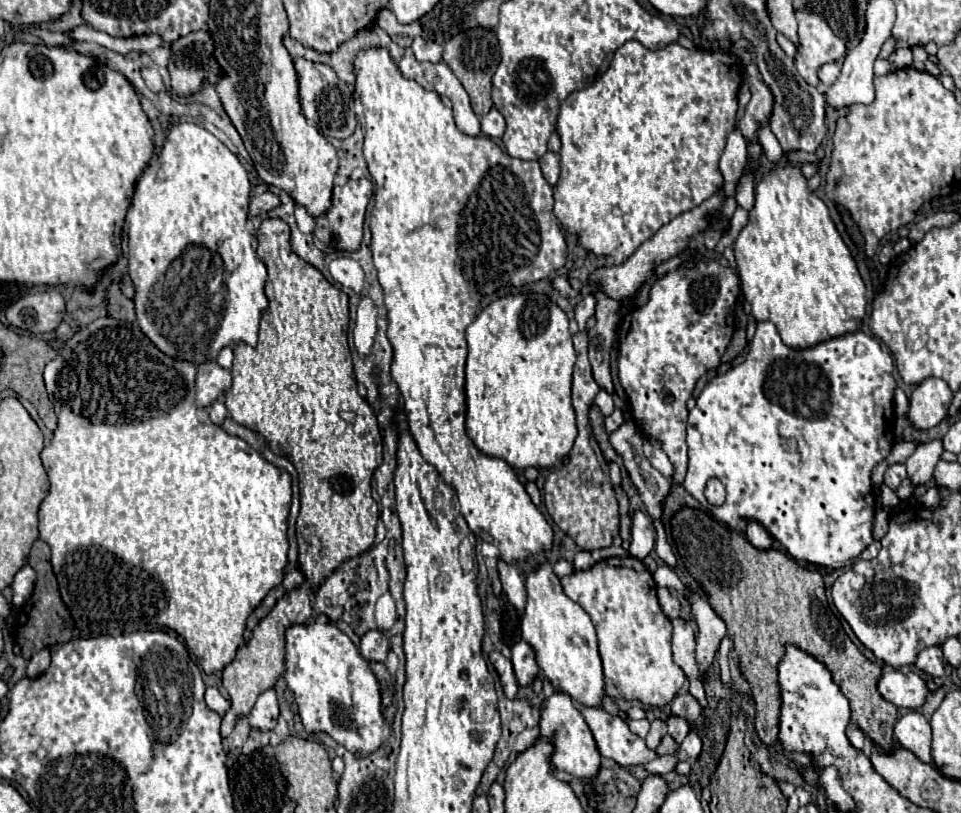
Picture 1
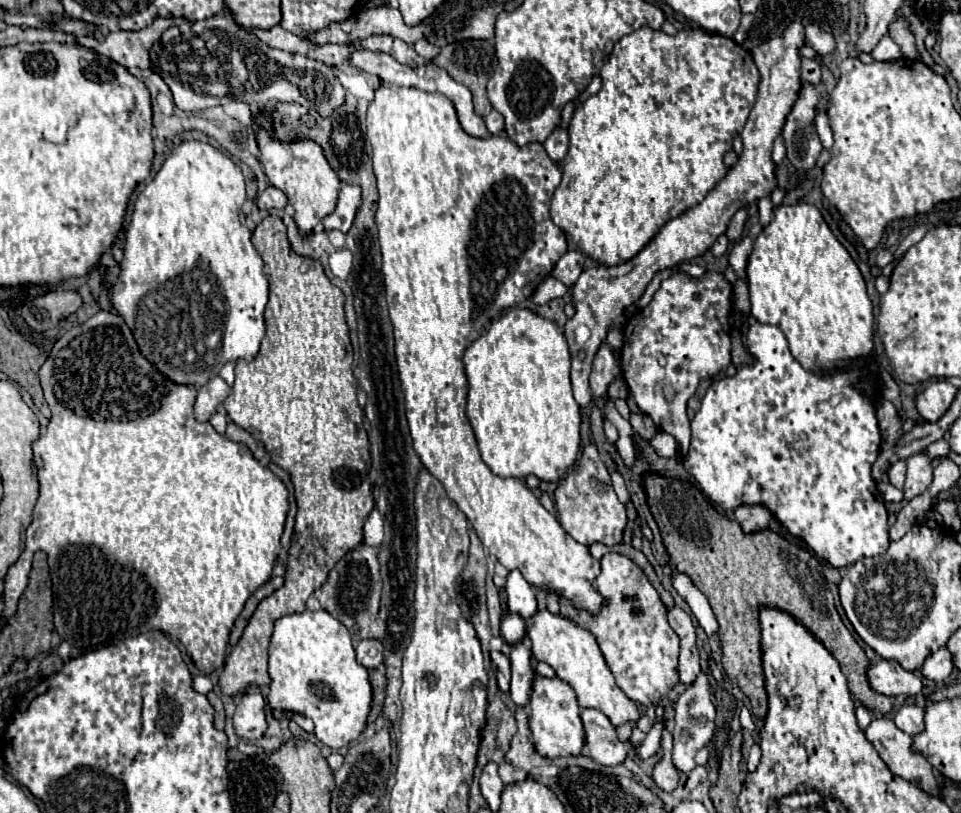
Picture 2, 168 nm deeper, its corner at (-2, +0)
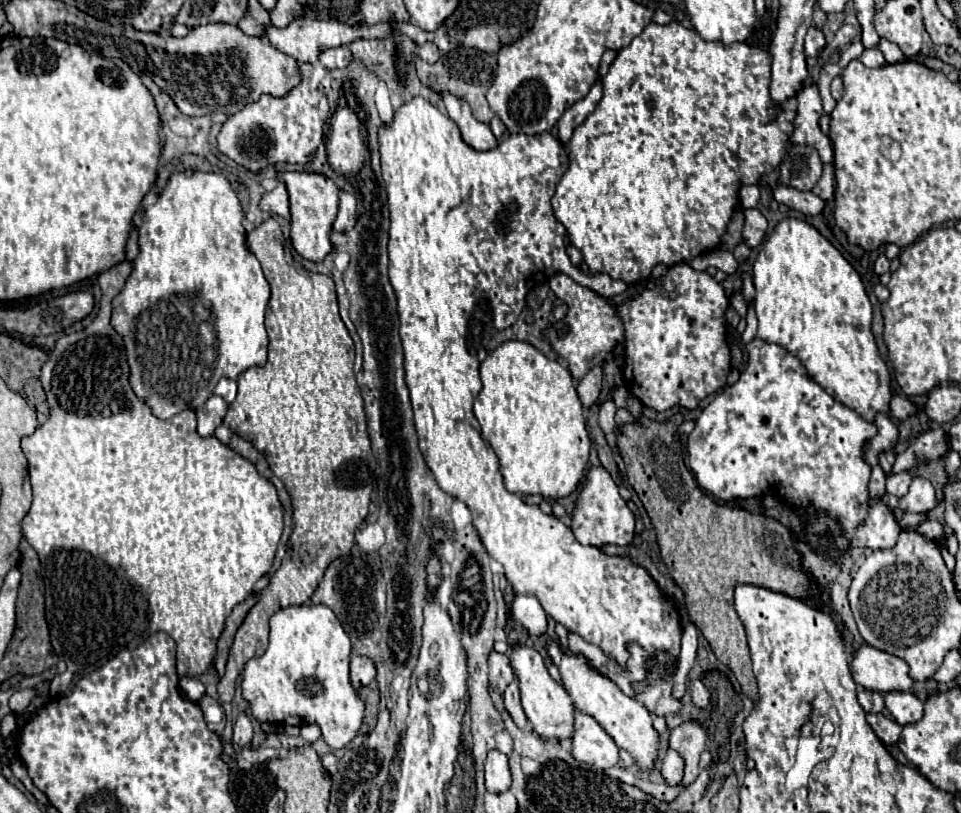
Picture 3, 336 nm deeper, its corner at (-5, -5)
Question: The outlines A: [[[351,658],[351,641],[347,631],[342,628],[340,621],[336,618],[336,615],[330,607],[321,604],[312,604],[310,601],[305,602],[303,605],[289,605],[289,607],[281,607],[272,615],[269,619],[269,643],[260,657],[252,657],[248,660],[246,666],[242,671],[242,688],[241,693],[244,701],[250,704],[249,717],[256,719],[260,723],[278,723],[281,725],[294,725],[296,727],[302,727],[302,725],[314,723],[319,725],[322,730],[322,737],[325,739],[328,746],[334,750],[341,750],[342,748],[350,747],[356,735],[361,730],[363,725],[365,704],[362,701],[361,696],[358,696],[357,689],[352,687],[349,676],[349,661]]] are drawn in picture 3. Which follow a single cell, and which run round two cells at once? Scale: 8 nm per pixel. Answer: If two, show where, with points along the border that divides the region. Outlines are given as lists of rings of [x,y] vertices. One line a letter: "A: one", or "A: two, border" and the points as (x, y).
A: one

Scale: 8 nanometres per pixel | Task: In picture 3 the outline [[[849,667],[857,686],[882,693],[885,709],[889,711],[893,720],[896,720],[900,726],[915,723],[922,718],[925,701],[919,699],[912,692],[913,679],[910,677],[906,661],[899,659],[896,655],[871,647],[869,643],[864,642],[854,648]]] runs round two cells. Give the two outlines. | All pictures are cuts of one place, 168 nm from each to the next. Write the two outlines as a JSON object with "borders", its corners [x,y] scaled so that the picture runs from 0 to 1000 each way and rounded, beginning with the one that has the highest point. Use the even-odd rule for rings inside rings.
{"borders":[[[[901,790],[889,797],[883,820],[892,844],[915,850],[919,856],[925,850],[948,850],[950,846],[943,813]]],[[[925,850],[920,852],[921,872],[937,893],[952,889],[959,883],[961,863],[948,850]]]]}

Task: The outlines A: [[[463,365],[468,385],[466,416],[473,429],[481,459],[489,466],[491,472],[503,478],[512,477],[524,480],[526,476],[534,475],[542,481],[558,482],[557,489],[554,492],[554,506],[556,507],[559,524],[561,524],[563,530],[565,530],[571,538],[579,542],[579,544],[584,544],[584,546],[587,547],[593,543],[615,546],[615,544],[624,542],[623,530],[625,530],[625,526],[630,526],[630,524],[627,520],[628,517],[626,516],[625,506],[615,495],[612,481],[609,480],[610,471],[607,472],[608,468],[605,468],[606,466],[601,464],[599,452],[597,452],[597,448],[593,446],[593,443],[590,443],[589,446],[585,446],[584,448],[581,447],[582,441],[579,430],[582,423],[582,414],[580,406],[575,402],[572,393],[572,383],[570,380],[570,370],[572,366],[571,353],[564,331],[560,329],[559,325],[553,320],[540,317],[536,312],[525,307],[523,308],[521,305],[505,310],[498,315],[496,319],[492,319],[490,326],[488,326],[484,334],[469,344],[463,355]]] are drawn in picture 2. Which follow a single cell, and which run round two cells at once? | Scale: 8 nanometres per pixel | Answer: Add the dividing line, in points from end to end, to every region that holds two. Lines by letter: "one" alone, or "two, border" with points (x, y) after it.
A: two, border (581, 447), (578, 458), (559, 481)

